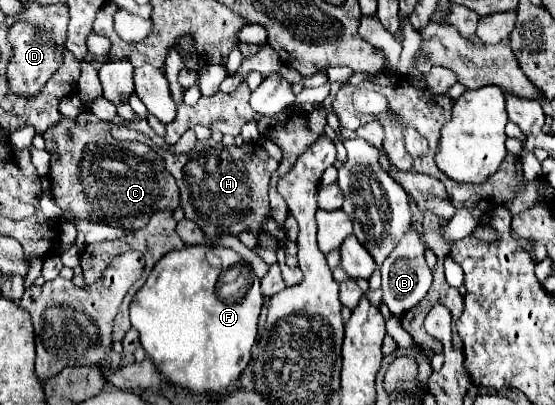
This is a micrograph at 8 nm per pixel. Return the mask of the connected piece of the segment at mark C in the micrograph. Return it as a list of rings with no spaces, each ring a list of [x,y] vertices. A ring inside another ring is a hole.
[[[81,111],[77,117],[69,119],[63,117],[55,127],[49,127],[43,133],[47,151],[55,147],[59,159],[55,165],[51,165],[49,181],[53,189],[53,199],[63,207],[63,211],[69,211],[77,219],[87,219],[93,223],[105,223],[111,227],[121,229],[139,229],[145,227],[149,217],[155,211],[161,209],[177,209],[179,207],[179,187],[173,177],[163,177],[165,169],[157,165],[157,153],[139,143],[139,141],[117,141],[111,137],[111,123],[99,121],[87,111]]]

